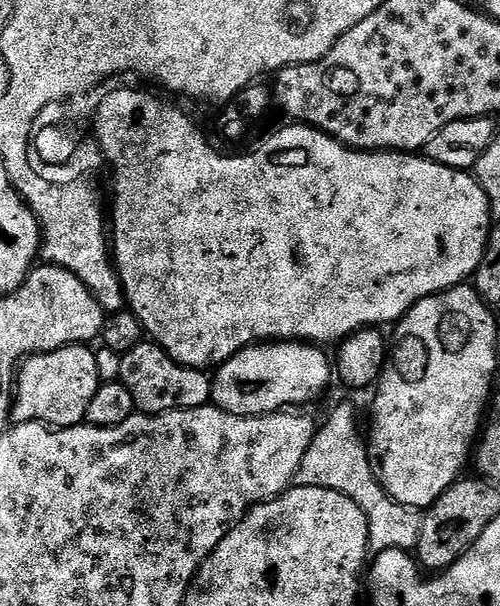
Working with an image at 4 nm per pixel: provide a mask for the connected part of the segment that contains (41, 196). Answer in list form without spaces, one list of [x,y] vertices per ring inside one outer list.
[[[29,138],[24,148],[24,157],[28,170],[40,186],[28,196],[26,204],[33,211],[44,209],[42,217],[45,222],[64,221],[64,241],[56,245],[57,258],[55,257],[54,264],[82,279],[94,299],[98,299],[98,303],[104,308],[105,314],[118,313],[126,305],[124,289],[120,285],[120,276],[116,274],[116,266],[110,260],[110,237],[104,234],[106,209],[104,213],[104,201],[96,186],[96,169],[103,167],[104,163],[93,153],[80,145],[69,157],[50,161],[38,148],[37,138]]]

